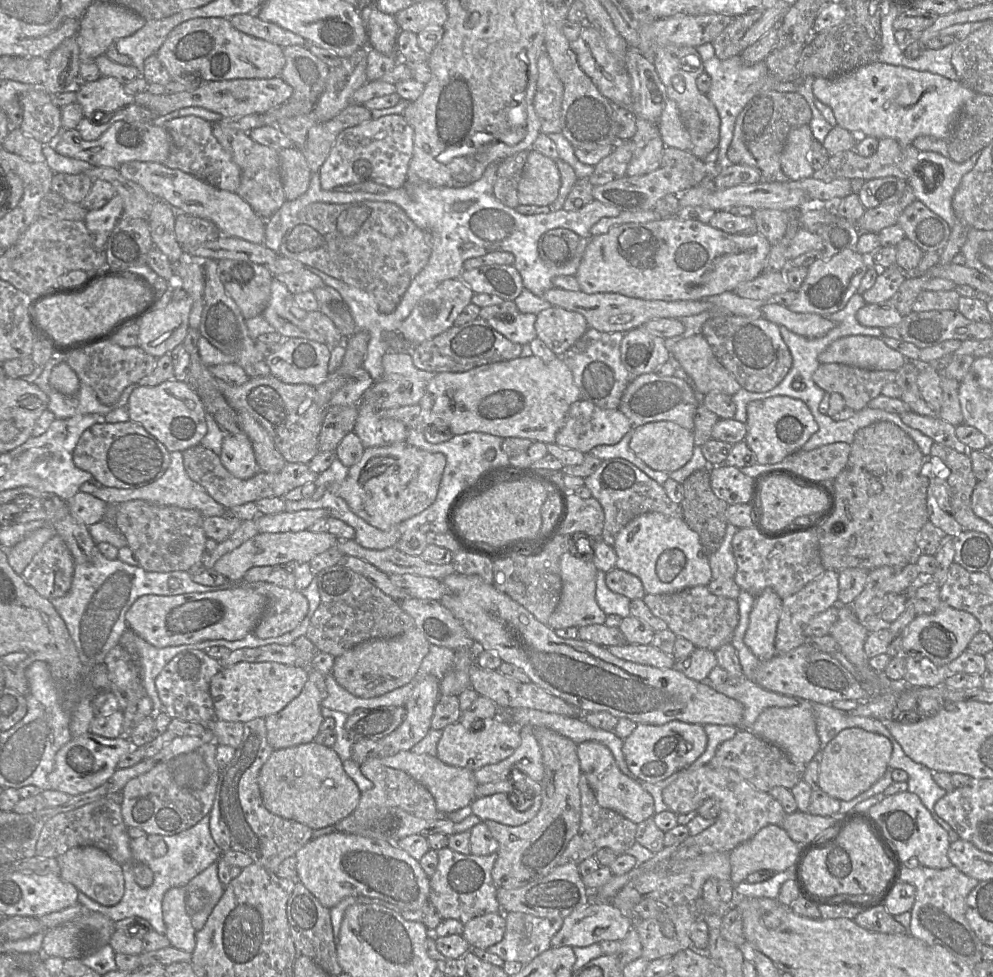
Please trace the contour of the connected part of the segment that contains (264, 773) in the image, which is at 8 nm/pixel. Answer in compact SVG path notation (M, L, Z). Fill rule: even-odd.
M315 741L273 750L259 772L258 784L263 804L269 812L305 824L313 830L334 825L350 815L359 804L361 795L355 782L343 770L342 761L334 749Z

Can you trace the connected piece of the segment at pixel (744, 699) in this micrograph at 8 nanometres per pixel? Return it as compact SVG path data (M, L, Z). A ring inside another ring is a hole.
M728 675L728 681L722 684L714 684L709 678L700 682L742 704L743 717L740 729L751 730L757 717L766 708L799 705L799 701L796 698L765 690L745 677L739 680L730 680Z

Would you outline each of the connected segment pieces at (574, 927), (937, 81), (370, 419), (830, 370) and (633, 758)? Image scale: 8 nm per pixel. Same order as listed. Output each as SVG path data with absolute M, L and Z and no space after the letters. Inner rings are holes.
M590 901L563 919L562 927L552 937L553 948L587 947L604 940L622 941L632 927L632 918L624 916L610 901Z
M880 62L869 63L832 78L817 77L813 81L812 91L815 98L832 109L837 125L841 128L857 136L871 136L879 140L893 138L902 144L912 144L916 137L922 135L948 139L961 109L976 94L960 81L953 81L927 71Z
M358 405L353 432L359 437L364 448L370 448L405 442L408 429L399 420L378 416L370 406Z
M821 363L812 375L826 393L839 393L845 406L855 411L881 394L882 387L895 381L896 371L869 370L841 363Z
M677 720L663 725L637 724L633 732L623 739L622 752L628 769L649 783L662 781L692 764L706 749L707 735L701 724Z

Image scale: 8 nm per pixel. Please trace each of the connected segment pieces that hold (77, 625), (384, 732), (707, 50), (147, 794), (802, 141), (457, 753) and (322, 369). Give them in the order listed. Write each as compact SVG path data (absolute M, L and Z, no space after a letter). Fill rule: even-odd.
M99 550L89 563L75 564L72 584L69 592L60 598L51 600L58 614L64 620L67 629L75 643L79 658L86 668L86 674L97 664L103 664L107 653L119 645L120 638L128 628L126 623L126 613L132 604L144 595L174 596L186 593L213 592L233 588L238 582L227 580L225 583L217 586L205 586L192 580L188 571L171 572L150 572L141 566L132 566L121 560L107 559ZM176 578L181 581L176 589L169 587L169 580Z
M405 706L357 709L345 722L346 737L352 744L360 740L379 741L397 729L405 715Z
M712 43L696 47L704 64L704 72L711 78L707 98L713 103L720 117L718 157L714 166L722 166L728 162L727 150L733 138L736 118L744 106L761 91L773 90L776 83L781 83L770 73L765 61L745 65L740 55L721 60L715 56Z
M216 742L205 743L196 751L203 757L208 768L208 779L201 789L179 786L170 771L169 762L160 762L150 771L128 781L122 790L121 804L125 825L140 828L147 834L171 836L193 827L209 814L213 807L220 771L215 760L217 745Z
M809 125L790 130L780 157L780 166L789 180L810 178L814 172L810 163L813 134Z
M500 717L486 718L483 728L472 731L461 722L447 725L442 730L442 736L437 745L437 757L443 763L476 771L483 766L496 764L510 755L520 745L519 729L511 722Z
M283 338L280 348L264 358L272 376L289 384L318 386L326 381L331 348L304 338Z

